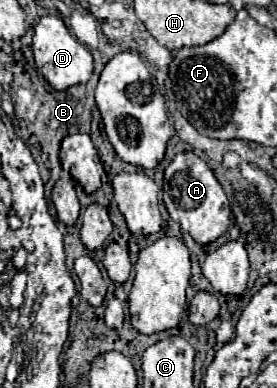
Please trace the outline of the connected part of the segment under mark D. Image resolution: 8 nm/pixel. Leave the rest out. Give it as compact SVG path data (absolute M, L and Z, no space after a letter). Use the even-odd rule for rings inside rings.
M42 16L40 22L34 26L34 40L32 40L34 60L38 72L48 80L54 90L66 90L74 84L88 82L92 76L92 54L90 50L70 34L68 26L60 16Z

